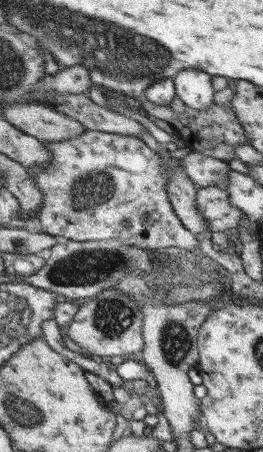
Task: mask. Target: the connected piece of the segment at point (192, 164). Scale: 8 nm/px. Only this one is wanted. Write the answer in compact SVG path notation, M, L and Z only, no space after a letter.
M196 151L190 152L182 160L186 174L194 181L197 188L208 186L228 188L227 180L232 172L228 161L208 157Z

